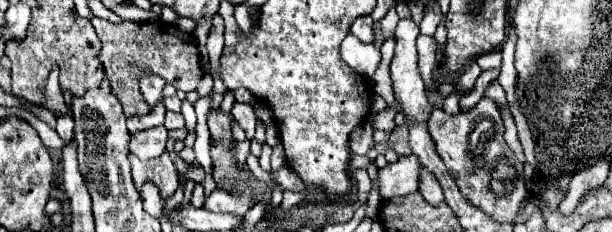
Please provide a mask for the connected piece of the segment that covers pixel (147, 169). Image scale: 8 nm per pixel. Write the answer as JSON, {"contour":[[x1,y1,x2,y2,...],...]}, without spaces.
{"contour":[[165,151,165,155,161,155,161,159,141,161,135,155,129,155,129,161,131,161,131,173,133,173,135,187,141,187,145,181,153,181,157,187,161,187,163,199,171,197,175,193,175,189,179,187,177,169,167,151]]}

